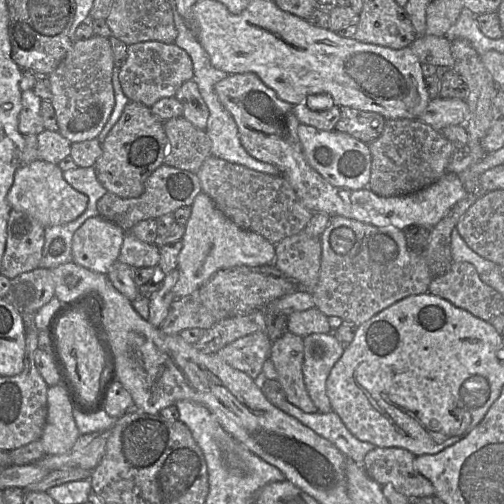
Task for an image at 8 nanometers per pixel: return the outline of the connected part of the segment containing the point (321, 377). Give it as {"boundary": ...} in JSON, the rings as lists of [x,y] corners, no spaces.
{"boundary":[[[333,332],[310,334],[303,338],[303,378],[307,392],[321,413],[332,410],[326,394],[326,379],[331,368],[341,357],[345,345]]]}

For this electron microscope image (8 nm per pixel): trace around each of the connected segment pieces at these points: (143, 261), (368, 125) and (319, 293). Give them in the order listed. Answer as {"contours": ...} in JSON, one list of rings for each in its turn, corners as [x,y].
{"contours":[[[[125,232],[118,261],[132,268],[157,268],[159,260],[159,246],[145,243],[130,232]]],[[[340,107],[340,119],[335,130],[368,145],[382,134],[385,123],[386,119],[376,112]]],[[[333,216],[319,239],[322,248],[320,272],[318,282],[310,293],[315,308],[327,317],[337,316],[359,326],[406,297],[428,292],[432,276],[426,261],[421,255],[409,250],[403,230],[376,227],[342,216]]]]}

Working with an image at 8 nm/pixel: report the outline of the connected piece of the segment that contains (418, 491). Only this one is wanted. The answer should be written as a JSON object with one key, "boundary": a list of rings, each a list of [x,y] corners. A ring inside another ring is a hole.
{"boundary":[[[374,447],[364,457],[362,468],[379,485],[391,484],[411,501],[434,497],[432,483],[414,468],[415,455],[400,447]]]}

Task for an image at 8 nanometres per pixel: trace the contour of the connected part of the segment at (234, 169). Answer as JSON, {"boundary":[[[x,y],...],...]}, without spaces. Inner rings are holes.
{"boundary":[[[212,155],[203,162],[196,175],[199,178],[202,192],[210,197],[226,217],[237,226],[263,236],[273,245],[303,231],[313,215],[313,212],[303,206],[289,182],[282,175],[273,176],[261,173]]]}

